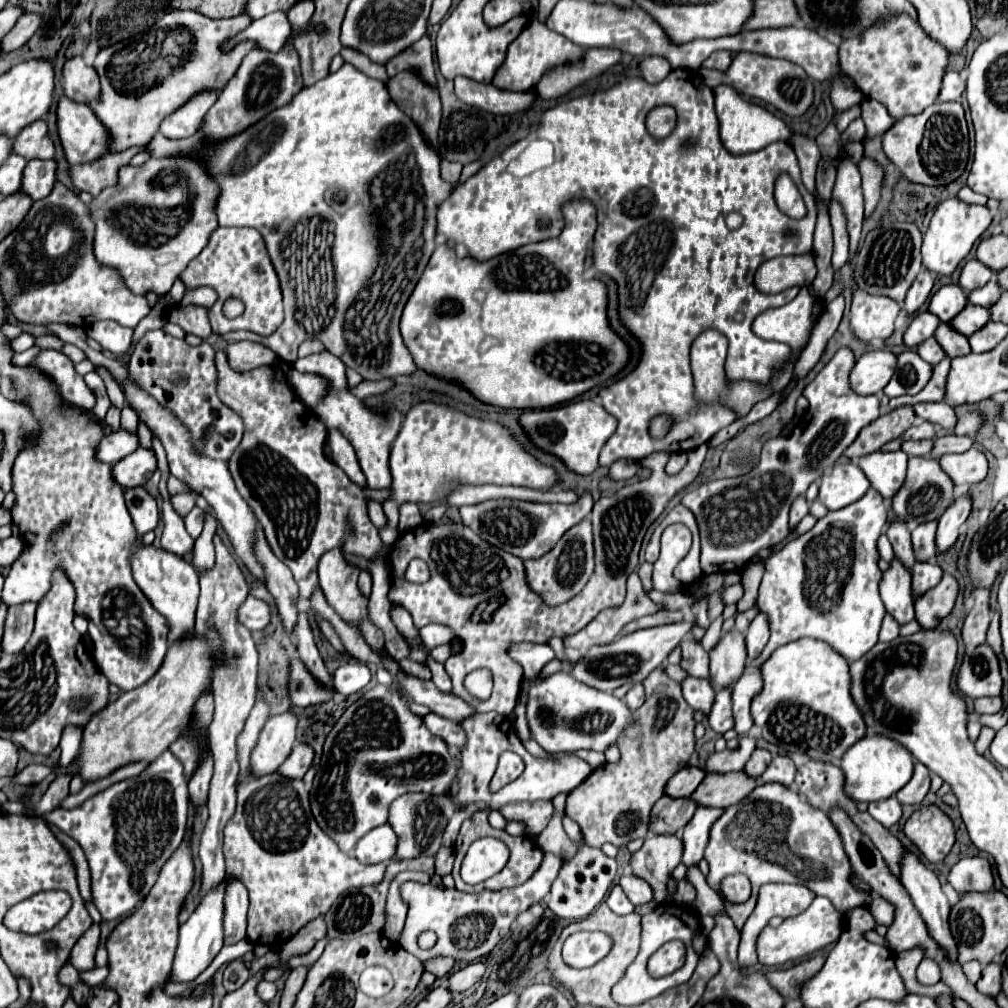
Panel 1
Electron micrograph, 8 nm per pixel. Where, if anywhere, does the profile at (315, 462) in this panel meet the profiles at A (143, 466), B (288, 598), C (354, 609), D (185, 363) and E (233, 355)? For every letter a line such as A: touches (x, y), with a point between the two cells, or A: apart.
A: apart
B: touches (280, 559)
C: touches (320, 559)
D: touches (227, 406)
E: touches (242, 371)

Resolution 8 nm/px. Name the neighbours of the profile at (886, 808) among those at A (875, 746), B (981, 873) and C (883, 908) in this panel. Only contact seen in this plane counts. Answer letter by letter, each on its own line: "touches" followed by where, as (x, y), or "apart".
A: touches (882, 799)
B: apart
C: apart

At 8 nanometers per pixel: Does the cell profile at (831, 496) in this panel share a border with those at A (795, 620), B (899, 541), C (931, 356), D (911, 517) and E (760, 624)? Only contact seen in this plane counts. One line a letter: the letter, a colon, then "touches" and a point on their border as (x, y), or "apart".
A: touches (843, 506)
B: apart
C: apart
D: apart
E: apart

